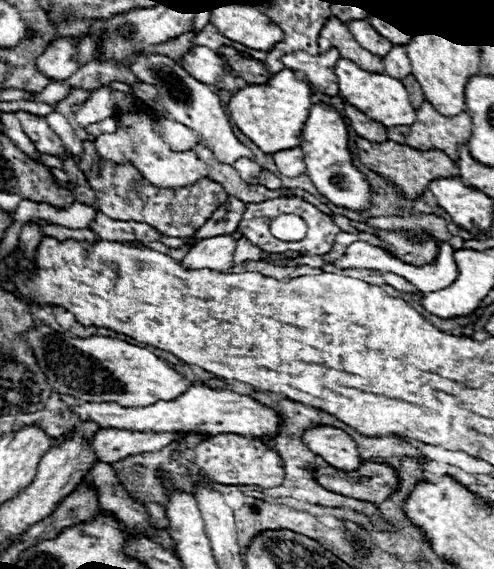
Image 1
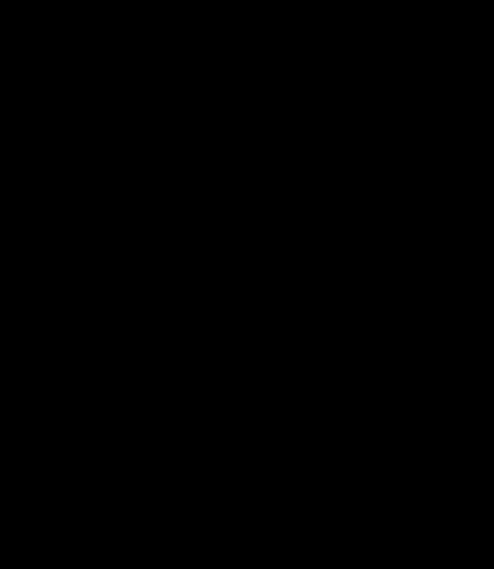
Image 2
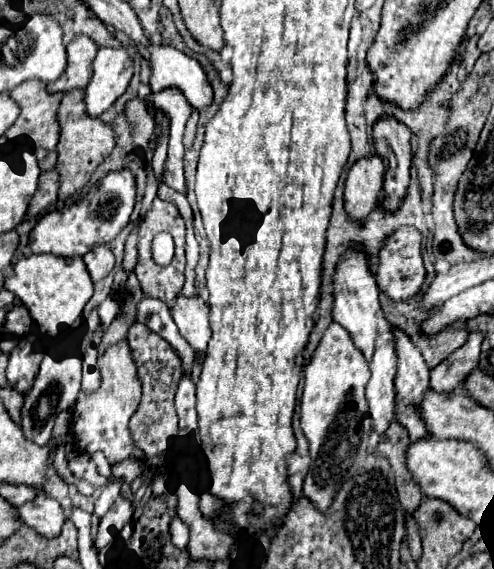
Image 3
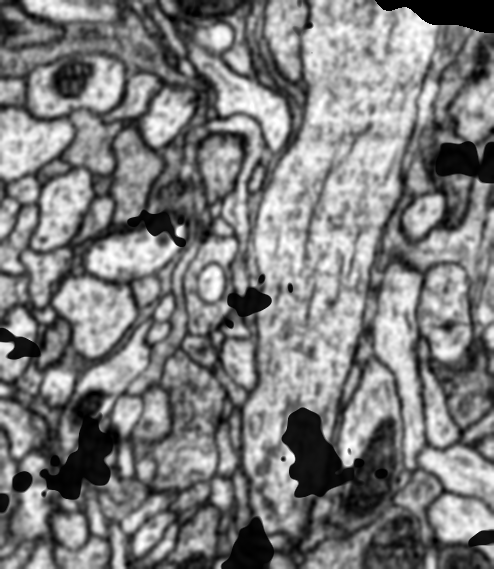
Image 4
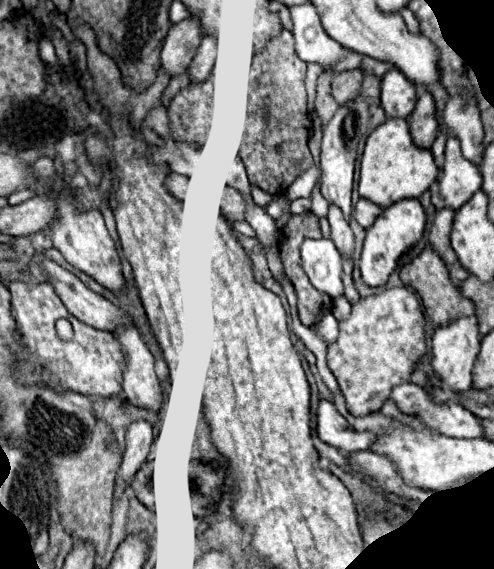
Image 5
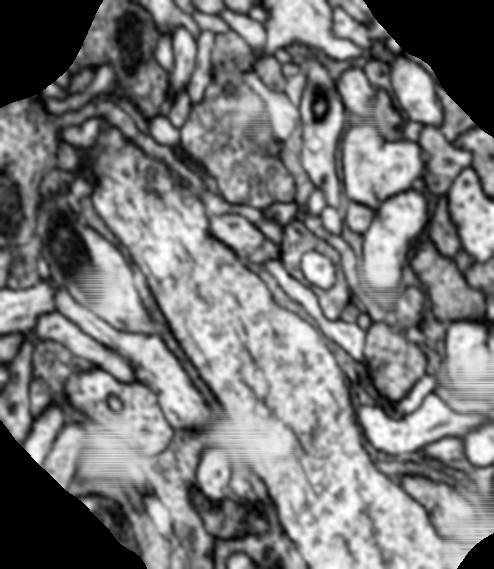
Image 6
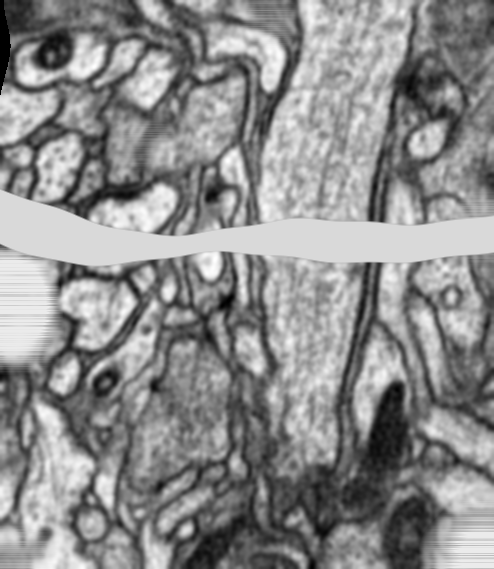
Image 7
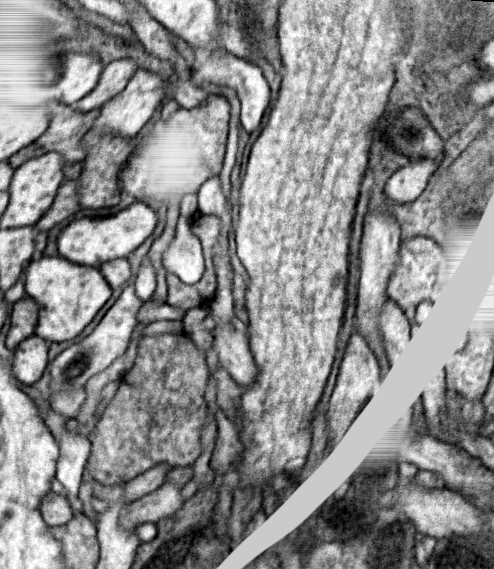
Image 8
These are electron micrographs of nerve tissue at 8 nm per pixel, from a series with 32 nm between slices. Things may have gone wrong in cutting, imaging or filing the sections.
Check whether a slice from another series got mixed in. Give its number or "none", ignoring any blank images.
none

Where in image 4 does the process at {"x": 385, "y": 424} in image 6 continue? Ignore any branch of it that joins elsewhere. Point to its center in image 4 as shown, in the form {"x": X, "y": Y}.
{"x": 235, "y": 94}

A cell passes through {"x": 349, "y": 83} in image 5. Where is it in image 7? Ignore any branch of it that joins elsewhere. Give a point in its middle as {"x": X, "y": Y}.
{"x": 103, "y": 419}

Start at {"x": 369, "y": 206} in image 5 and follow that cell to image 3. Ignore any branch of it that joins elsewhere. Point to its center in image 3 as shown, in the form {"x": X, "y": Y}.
{"x": 99, "y": 263}

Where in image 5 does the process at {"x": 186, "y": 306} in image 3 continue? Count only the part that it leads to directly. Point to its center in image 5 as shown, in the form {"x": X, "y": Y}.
{"x": 230, "y": 204}

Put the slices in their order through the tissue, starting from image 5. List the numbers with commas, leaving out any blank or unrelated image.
5, 8, 7, 6, 4, 1, 3

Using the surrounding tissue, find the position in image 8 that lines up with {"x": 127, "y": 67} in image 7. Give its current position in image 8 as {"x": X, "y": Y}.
{"x": 118, "y": 88}

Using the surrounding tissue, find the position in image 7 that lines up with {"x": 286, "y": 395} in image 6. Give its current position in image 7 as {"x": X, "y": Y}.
{"x": 319, "y": 153}

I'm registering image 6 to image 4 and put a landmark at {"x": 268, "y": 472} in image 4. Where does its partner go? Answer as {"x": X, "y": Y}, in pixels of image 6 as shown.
{"x": 143, "y": 174}

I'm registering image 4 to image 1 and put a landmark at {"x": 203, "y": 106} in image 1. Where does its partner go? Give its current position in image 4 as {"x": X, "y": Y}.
{"x": 96, "y": 383}

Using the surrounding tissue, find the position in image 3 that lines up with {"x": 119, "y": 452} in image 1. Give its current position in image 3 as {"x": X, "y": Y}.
{"x": 417, "y": 364}

